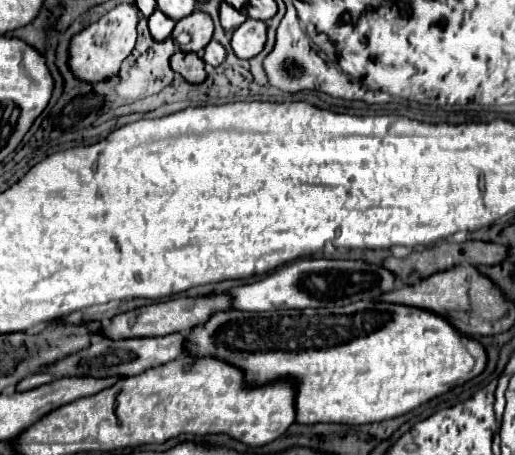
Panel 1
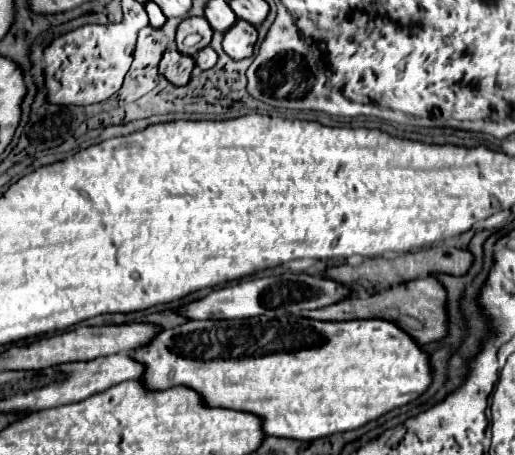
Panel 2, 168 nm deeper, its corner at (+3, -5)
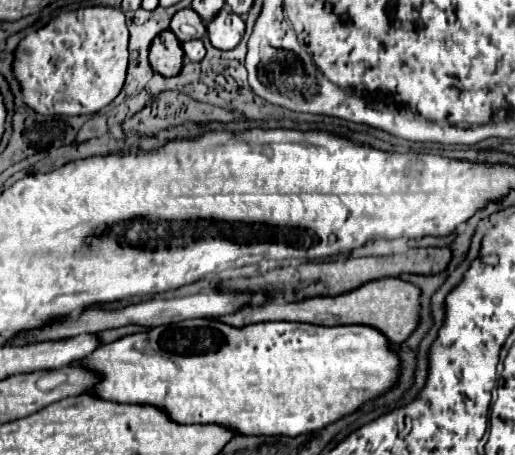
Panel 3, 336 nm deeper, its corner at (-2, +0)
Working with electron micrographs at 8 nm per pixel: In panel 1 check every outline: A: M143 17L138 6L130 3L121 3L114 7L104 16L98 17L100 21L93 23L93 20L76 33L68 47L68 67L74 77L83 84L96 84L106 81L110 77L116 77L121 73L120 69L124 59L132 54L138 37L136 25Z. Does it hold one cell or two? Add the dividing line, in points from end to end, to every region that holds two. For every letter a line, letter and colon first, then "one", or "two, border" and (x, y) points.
A: one

